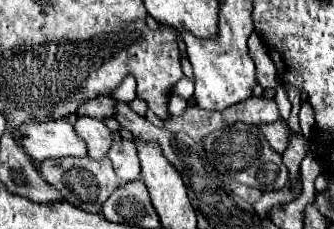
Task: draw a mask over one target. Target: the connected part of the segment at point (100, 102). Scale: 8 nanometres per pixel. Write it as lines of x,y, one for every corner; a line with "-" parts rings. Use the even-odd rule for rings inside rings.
99,95
95,99
89,99
87,103
79,105
77,109
77,115
87,115
87,117
93,117
93,119
99,119
103,121
105,117
113,117
115,113
115,99
109,97
109,95

